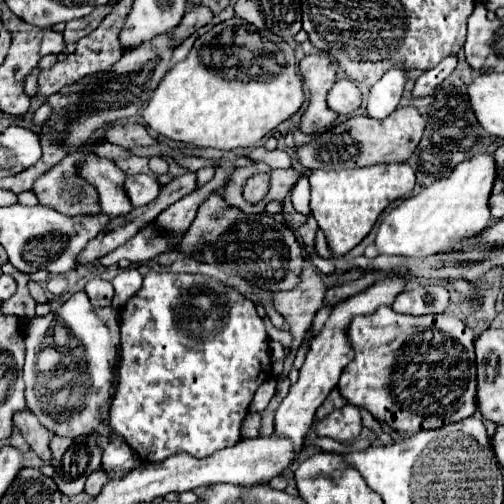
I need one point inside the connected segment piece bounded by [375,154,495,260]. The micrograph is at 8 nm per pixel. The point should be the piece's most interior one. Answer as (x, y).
(428, 224)

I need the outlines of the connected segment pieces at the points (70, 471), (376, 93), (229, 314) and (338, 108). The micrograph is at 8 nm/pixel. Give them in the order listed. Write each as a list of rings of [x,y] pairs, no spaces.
[[[97,434],[65,438],[53,436],[51,438],[51,452],[55,466],[55,484],[67,496],[79,494],[85,486],[85,480],[91,472],[101,468],[101,448]]]
[[[403,68],[389,70],[369,90],[369,96],[365,102],[367,116],[375,120],[387,118],[397,108],[403,94],[403,86],[405,86],[405,70]]]
[[[149,272],[143,280],[143,288],[121,310],[119,384],[109,410],[109,428],[121,436],[143,462],[163,462],[179,452],[207,458],[241,440],[241,420],[247,414],[255,390],[269,376],[269,336],[249,298],[205,274]]]
[[[337,80],[327,94],[327,106],[337,114],[351,114],[361,104],[361,92],[351,80]]]

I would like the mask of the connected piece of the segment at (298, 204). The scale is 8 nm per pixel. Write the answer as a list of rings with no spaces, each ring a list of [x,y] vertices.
[[[303,174],[293,188],[291,201],[299,213],[308,216],[310,213],[310,184],[307,175]]]

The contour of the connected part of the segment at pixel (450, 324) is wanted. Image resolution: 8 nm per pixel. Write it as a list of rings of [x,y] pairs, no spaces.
[[[379,306],[373,314],[365,314],[365,316],[355,316],[349,324],[349,330],[347,330],[347,338],[351,342],[351,348],[355,350],[355,358],[345,366],[343,374],[341,374],[341,380],[337,384],[341,396],[353,404],[353,406],[359,406],[359,408],[365,408],[367,412],[371,412],[379,422],[387,424],[393,432],[397,432],[399,436],[413,436],[417,434],[419,430],[435,430],[439,426],[445,426],[445,424],[453,424],[453,422],[461,422],[463,418],[469,418],[473,416],[473,412],[477,410],[477,402],[475,402],[475,390],[477,390],[477,364],[475,364],[475,348],[473,348],[473,342],[475,342],[475,334],[473,330],[461,322],[459,318],[451,316],[451,314],[431,314],[431,316],[405,316],[405,314],[397,314],[391,306]]]

